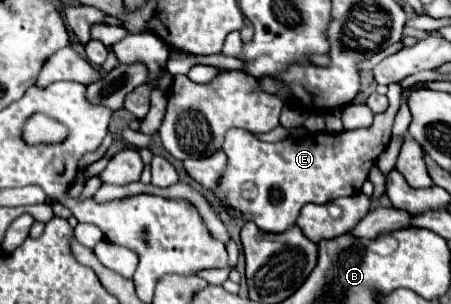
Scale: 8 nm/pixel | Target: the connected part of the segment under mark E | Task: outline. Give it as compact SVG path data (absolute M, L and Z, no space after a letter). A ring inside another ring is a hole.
M401 84L389 86L387 112L375 114L373 124L367 128L343 130L339 134L305 134L275 144L261 142L247 130L231 128L223 142L229 166L215 194L221 202L241 212L243 220L255 222L265 232L285 232L295 224L303 204L325 204L339 196L353 196L361 192L369 170L391 140L391 126L401 104L401 90Z

